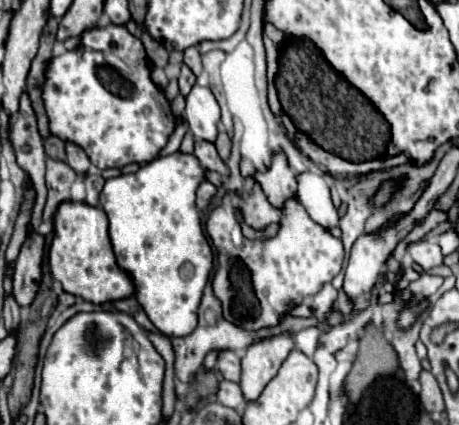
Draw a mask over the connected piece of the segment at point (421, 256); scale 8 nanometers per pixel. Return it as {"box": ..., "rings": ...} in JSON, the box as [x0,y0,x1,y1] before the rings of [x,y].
{"box":[408,240,442,270],"rings":[[[422,240],[422,242],[414,242],[408,246],[408,252],[410,256],[424,268],[424,270],[430,270],[434,266],[440,266],[442,264],[442,250],[436,242],[430,242],[430,240]]]}

